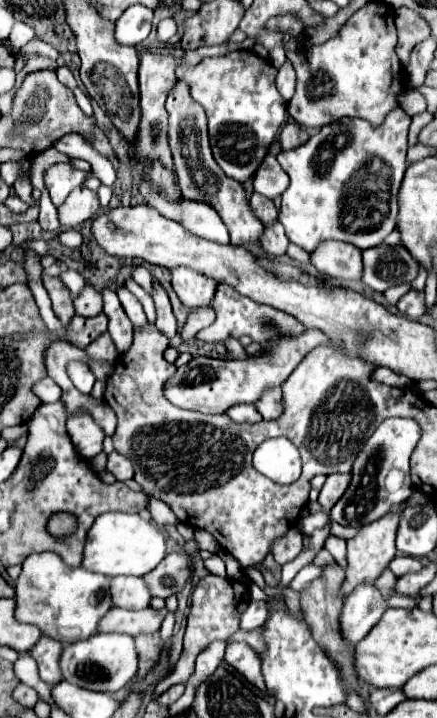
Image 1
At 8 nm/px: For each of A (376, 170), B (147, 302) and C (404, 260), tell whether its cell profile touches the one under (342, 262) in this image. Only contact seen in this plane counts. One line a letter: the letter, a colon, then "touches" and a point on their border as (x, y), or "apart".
A: touches (339, 241)
B: apart
C: touches (362, 265)

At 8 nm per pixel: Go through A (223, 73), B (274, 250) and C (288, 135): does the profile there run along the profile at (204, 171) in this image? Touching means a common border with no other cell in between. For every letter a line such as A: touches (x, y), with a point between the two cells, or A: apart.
A: touches (208, 132)
B: touches (262, 235)
C: apart

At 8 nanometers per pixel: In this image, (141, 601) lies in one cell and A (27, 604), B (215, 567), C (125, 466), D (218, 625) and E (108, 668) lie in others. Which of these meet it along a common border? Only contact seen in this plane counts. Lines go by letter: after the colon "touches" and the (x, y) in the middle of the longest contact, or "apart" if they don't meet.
A: touches (111, 592)
B: apart
C: apart
D: apart
E: apart

